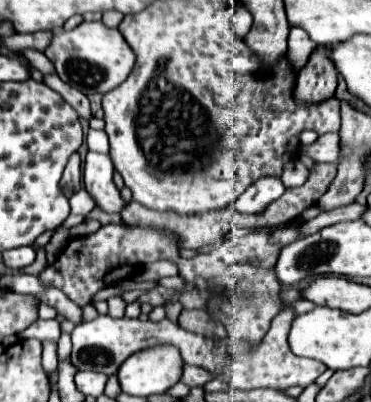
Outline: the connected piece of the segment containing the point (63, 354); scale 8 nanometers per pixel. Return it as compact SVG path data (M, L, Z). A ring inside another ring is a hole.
M61 333L59 337L59 359L69 359L71 355L71 336L69 333Z

